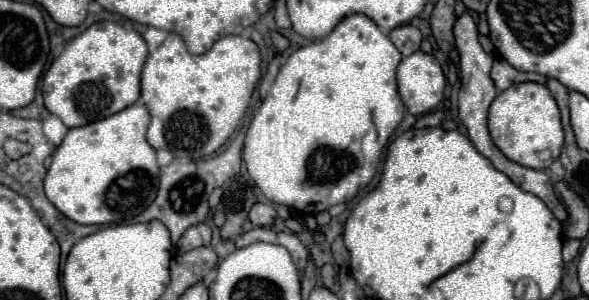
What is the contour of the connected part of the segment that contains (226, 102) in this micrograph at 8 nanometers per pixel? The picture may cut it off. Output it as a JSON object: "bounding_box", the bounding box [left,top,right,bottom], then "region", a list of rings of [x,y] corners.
{"bounding_box":[140,34,260,160],"region":[[[168,34],[168,38],[146,58],[142,70],[142,94],[140,100],[150,110],[152,122],[148,128],[148,144],[152,148],[170,150],[174,156],[184,156],[200,160],[216,152],[236,130],[240,118],[244,116],[252,92],[260,80],[260,50],[250,38],[242,36],[224,36],[214,46],[200,56],[194,56],[186,50],[178,34]]]}

